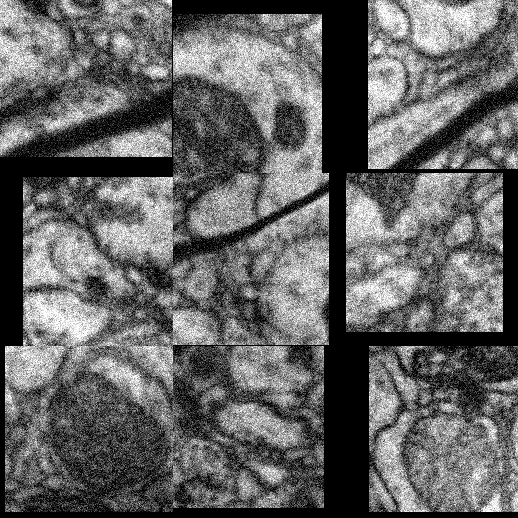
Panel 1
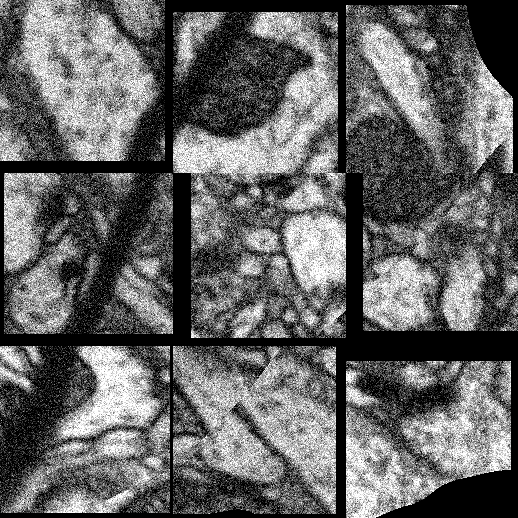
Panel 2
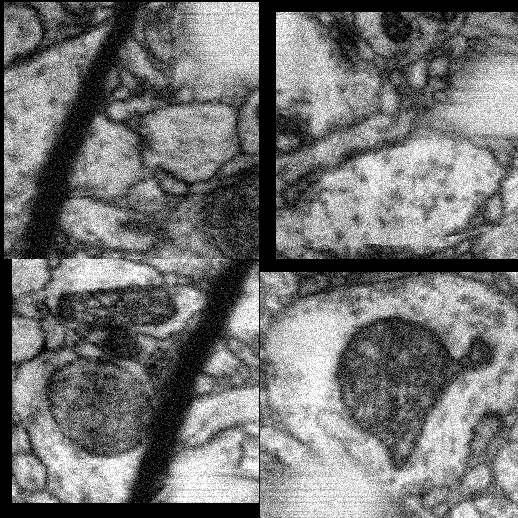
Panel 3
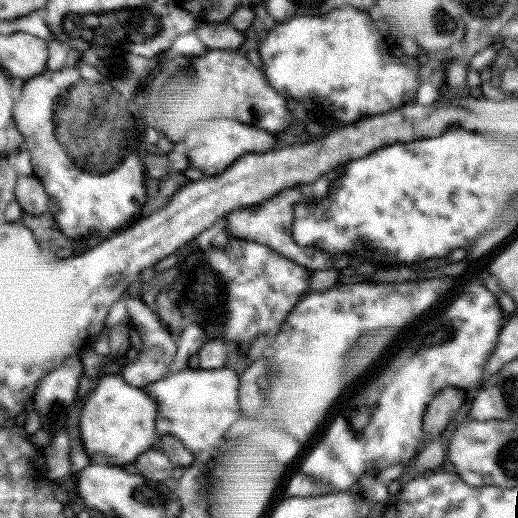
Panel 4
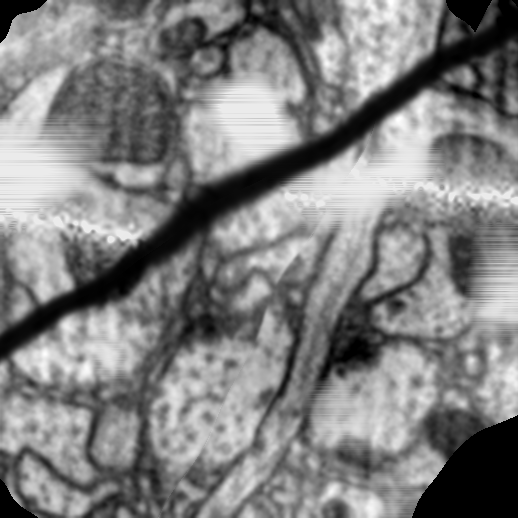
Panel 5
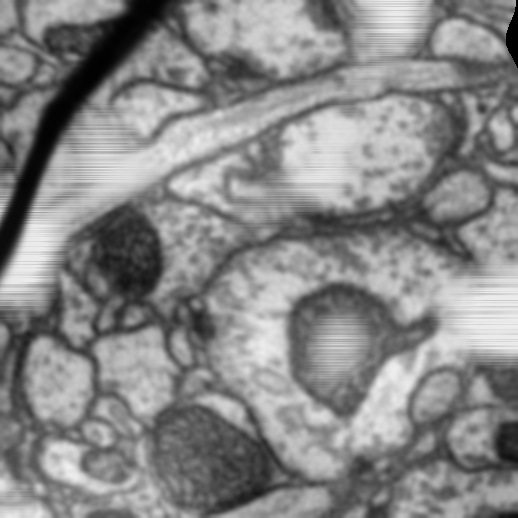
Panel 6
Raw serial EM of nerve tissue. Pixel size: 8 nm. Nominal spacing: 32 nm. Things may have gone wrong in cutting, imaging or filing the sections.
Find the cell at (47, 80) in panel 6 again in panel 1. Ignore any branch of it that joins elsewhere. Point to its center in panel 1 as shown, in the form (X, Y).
(405, 385)

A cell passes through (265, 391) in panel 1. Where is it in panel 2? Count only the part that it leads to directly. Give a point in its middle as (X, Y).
(398, 294)

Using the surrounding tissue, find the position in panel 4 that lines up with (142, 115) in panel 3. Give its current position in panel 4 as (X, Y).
(154, 380)

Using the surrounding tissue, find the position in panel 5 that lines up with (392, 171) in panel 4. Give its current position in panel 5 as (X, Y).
(265, 366)

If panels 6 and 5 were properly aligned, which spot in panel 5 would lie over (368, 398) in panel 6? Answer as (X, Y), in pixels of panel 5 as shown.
(66, 268)

